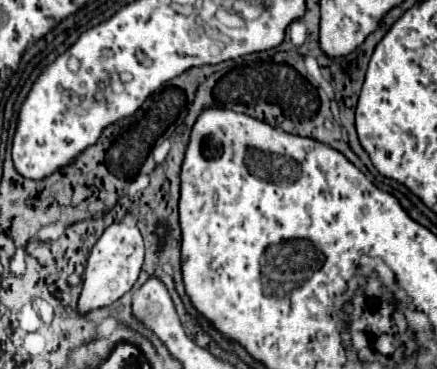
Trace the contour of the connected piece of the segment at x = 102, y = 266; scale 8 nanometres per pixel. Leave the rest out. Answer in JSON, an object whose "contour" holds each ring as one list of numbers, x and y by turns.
{"contour":[[118,221,106,227,102,237,96,241,96,245,90,251,88,265,86,265,86,275,84,275,84,289,80,297,80,309,82,313,90,309,98,309,102,305,110,305,122,297,122,293,130,291,132,285,136,283,140,269,144,263,144,241,134,223,128,221]]}

